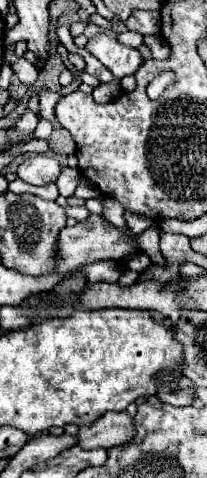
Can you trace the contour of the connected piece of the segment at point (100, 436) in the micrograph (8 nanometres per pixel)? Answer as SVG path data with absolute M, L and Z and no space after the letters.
M121 411L121 413L105 413L99 417L91 427L79 427L79 439L77 445L81 449L97 449L97 447L113 447L129 441L135 435L133 419Z

